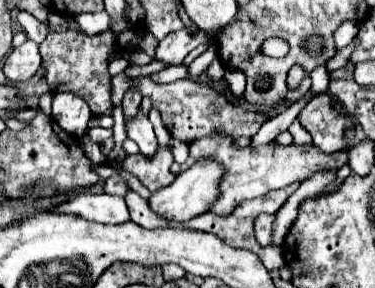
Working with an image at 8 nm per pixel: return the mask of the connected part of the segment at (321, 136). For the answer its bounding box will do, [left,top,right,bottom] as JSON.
[297,93,355,153]

